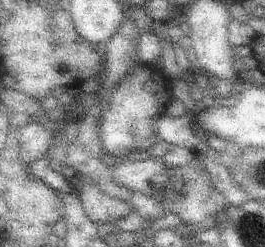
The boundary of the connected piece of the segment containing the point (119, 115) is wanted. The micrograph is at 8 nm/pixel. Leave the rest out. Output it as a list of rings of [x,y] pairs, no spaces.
[[[140,63],[139,66],[135,69],[135,74],[131,73],[114,92],[110,105],[102,114],[100,121],[104,152],[108,152],[119,159],[127,158],[130,153],[136,150],[149,152],[153,149],[153,145],[160,141],[157,133],[158,118],[167,111],[168,105],[174,100],[170,85],[173,77],[170,74],[167,75],[163,69],[159,70],[156,65],[151,67],[150,65]]]

